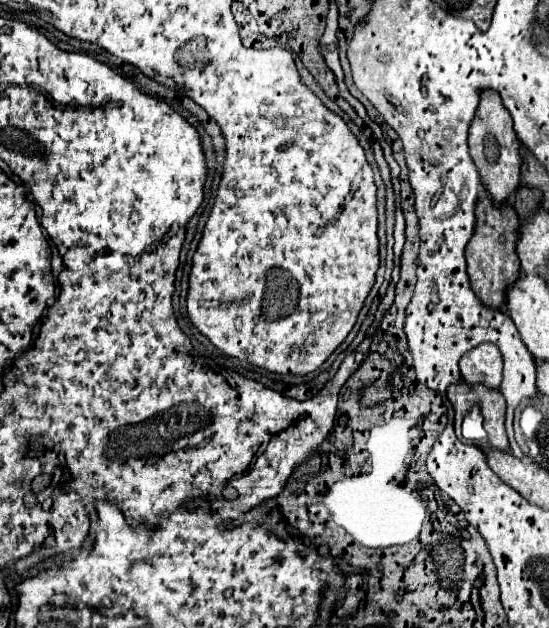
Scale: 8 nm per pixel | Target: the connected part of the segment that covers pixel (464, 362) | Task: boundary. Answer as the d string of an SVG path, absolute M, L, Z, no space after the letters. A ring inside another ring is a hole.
M485 342L469 350L461 358L459 368L467 384L485 384L487 388L499 388L503 358L495 344Z

